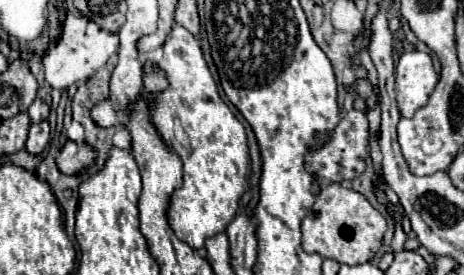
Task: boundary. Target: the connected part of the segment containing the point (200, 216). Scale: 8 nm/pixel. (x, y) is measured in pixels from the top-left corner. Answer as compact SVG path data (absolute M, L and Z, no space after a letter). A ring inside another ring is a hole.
M182 25L172 27L158 67L170 79L170 87L152 105L152 121L166 145L174 149L184 163L184 183L172 195L168 221L180 241L188 243L192 249L200 249L206 239L226 231L228 223L236 217L240 199L248 187L250 155L246 131L230 107L220 99L200 43L188 29ZM178 127L186 133L186 145L180 143Z

